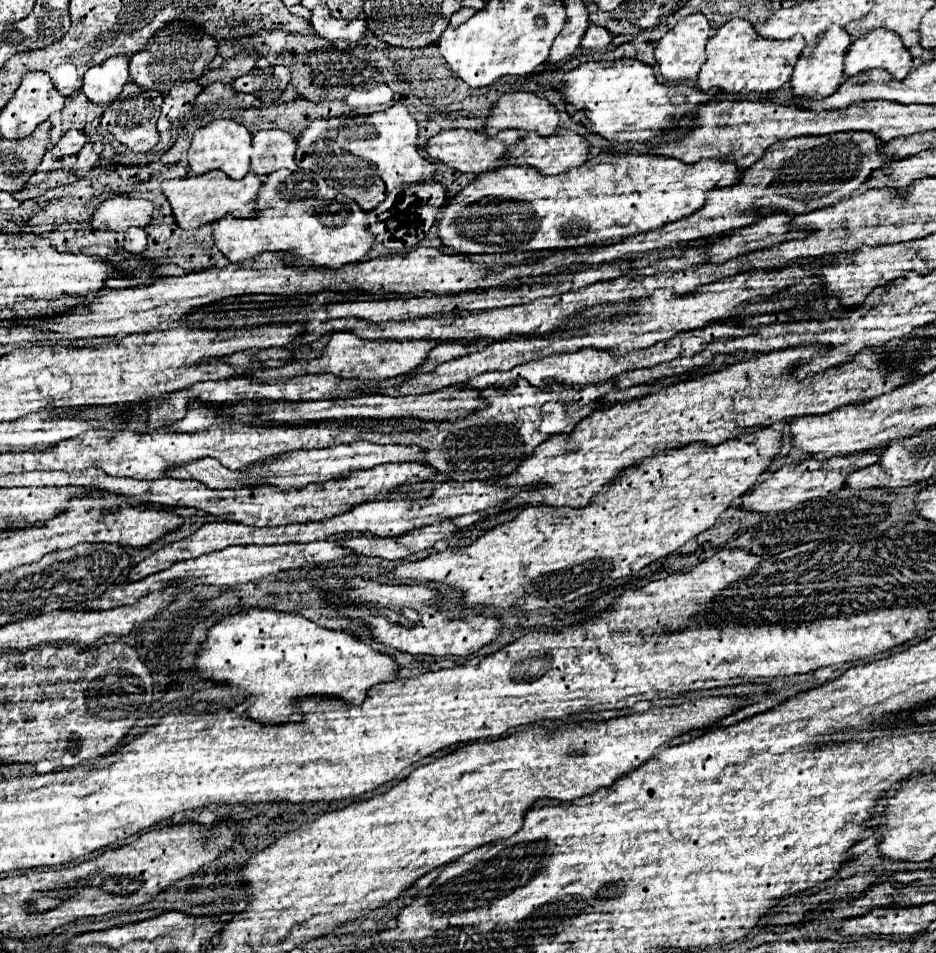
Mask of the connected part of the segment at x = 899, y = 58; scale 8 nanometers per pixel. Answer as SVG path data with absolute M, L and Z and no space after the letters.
M873 29L867 37L861 37L861 39L853 41L849 45L847 55L845 55L845 75L847 77L855 77L863 71L879 67L879 69L889 71L895 79L905 79L905 75L909 75L909 71L911 71L911 65L913 65L911 53L905 49L901 37L897 37L889 29Z

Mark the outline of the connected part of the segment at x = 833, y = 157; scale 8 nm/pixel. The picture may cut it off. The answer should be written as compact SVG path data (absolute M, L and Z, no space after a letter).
M865 131L835 133L825 137L797 137L785 143L775 143L757 163L753 163L753 167L741 173L737 185L709 191L709 203L701 211L695 211L685 219L667 223L657 231L647 231L609 245L609 261L639 257L645 251L675 247L693 239L725 235L731 229L751 225L757 219L755 213L761 209L781 209L795 215L835 205L841 199L851 197L875 169L883 167L889 161L887 155L877 153L879 145L883 143L875 135Z

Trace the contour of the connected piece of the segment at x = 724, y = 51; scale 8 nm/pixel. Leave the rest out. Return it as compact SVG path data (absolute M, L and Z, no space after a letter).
M745 19L727 21L717 33L707 41L707 61L703 63L697 85L707 91L711 87L719 87L727 93L749 93L749 91L775 91L783 87L797 63L805 41L801 35L795 35L789 41L773 41L755 33L753 25Z

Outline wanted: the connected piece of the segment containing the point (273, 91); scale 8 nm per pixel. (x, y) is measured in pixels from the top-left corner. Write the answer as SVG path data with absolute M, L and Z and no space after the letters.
M271 65L267 69L253 69L247 75L233 81L233 89L239 93L253 93L263 105L273 105L279 101L291 79L291 71L283 65Z

